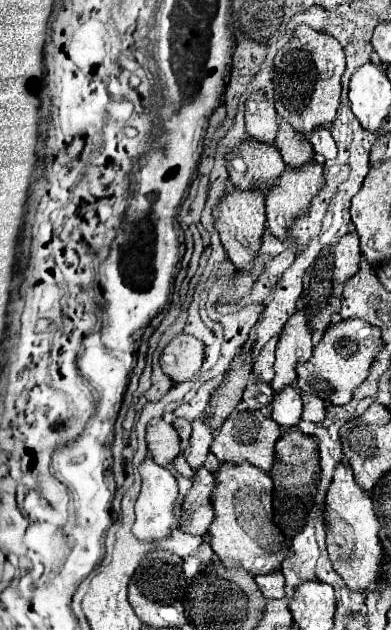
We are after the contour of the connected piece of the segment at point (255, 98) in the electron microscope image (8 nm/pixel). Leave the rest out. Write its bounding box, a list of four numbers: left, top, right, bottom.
[246,94,278,146]

